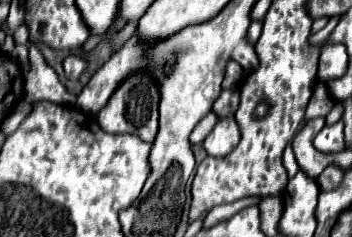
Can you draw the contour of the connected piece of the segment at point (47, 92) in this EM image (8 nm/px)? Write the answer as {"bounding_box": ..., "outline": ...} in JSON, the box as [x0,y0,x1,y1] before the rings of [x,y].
{"bounding_box":[24,44,76,106],"outline":[[[30,44],[28,48],[28,58],[30,58],[30,72],[26,74],[26,82],[24,82],[24,90],[26,90],[26,98],[30,102],[36,100],[48,100],[54,104],[66,104],[66,106],[74,106],[76,104],[76,96],[70,94],[62,82],[58,80],[56,72],[46,64],[44,56],[40,54],[40,50]]]}

